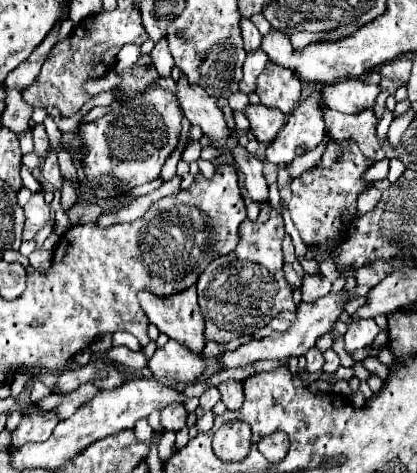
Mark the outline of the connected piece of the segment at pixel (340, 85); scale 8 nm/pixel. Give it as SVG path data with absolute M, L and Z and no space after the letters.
M349 78L333 84L323 84L319 92L329 108L335 108L345 114L357 114L365 108L373 108L375 98L379 94L379 86L365 84L357 78Z

